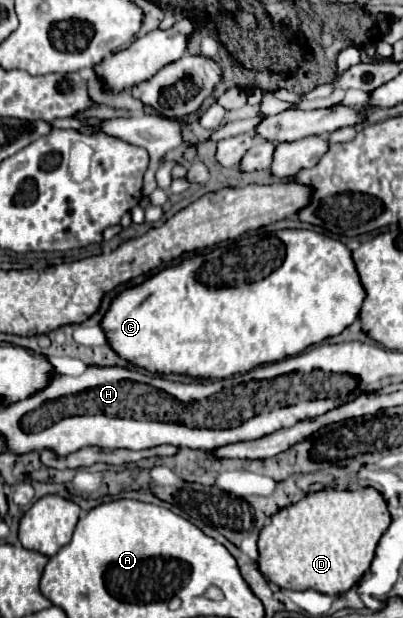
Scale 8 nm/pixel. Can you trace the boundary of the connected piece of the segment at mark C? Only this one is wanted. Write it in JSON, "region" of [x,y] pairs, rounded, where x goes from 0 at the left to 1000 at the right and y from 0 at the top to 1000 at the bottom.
{"region":[[[697,371],[697,374],[672,374],[672,377],[638,374],[638,377],[608,377],[578,390],[543,393],[538,400],[529,400],[509,409],[479,409],[479,413],[459,416],[444,429],[409,432],[395,442],[365,448],[350,461],[305,468],[290,481],[280,481],[280,487],[270,490],[270,500],[261,503],[246,526],[261,536],[266,558],[300,581],[310,581],[370,604],[390,604],[390,607],[439,604],[439,607],[469,607],[479,613],[558,613],[558,610],[573,610],[588,604],[613,604],[618,597],[633,597],[658,587],[727,578],[727,574],[757,568],[762,561],[797,555],[811,545],[841,542],[856,529],[866,529],[891,513],[901,484],[906,484],[906,468],[896,464],[886,435],[871,419],[871,406],[841,387],[762,371]]]}

